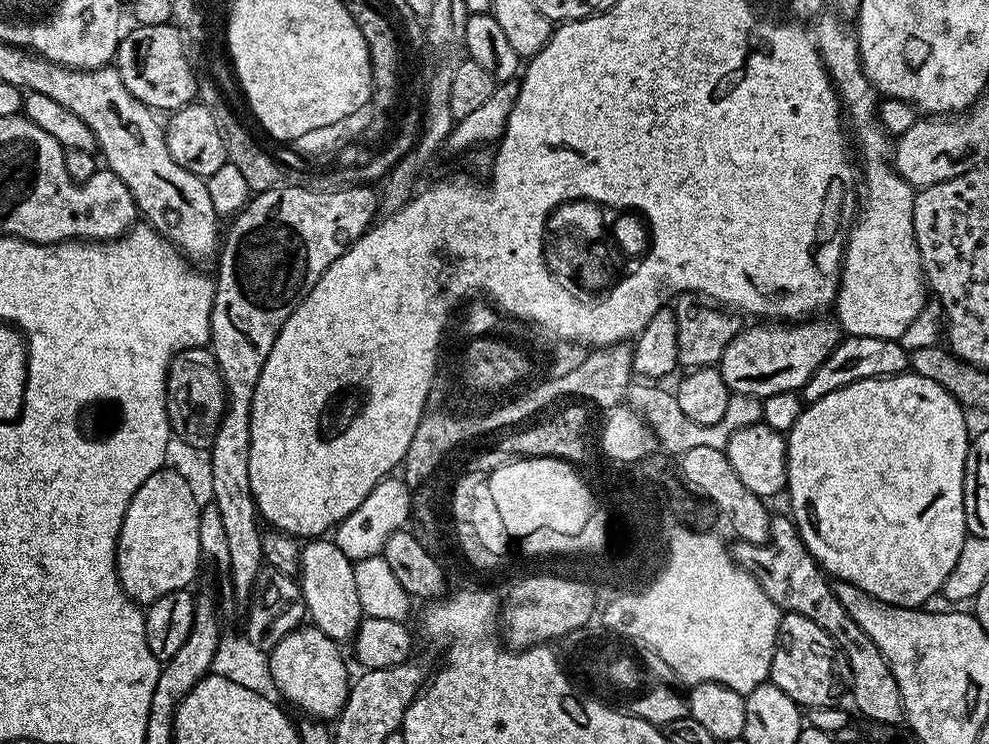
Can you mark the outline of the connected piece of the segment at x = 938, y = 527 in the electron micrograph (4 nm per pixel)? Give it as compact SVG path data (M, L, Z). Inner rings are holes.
M914 371L902 372L898 376L883 376L877 380L854 382L850 386L842 386L826 398L815 400L807 405L804 412L794 422L794 426L786 433L788 441L788 504L792 521L796 523L798 534L816 563L824 569L829 577L845 580L858 586L866 594L874 594L882 602L897 604L903 608L918 608L927 605L932 595L943 589L946 578L954 570L954 562L958 562L958 554L962 554L962 546L966 539L964 527L964 463L970 443L970 431L964 421L965 409L959 400L955 400L938 382L930 382L930 378L922 378Z

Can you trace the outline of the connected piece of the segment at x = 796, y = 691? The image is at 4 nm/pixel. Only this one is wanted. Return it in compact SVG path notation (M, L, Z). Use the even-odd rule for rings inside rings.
M784 612L780 617L780 635L768 675L778 690L805 709L835 704L850 688L848 660L843 652L837 649L826 630L810 622L810 618L793 612Z

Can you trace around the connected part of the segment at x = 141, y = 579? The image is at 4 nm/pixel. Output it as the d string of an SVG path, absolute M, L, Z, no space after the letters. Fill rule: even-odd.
M171 466L158 469L138 486L116 543L116 573L131 600L147 606L162 594L189 587L202 565L198 542L200 510L191 482Z

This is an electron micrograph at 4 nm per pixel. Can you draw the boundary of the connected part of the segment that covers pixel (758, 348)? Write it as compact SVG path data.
M812 318L807 322L756 322L753 328L741 327L740 333L726 346L718 365L722 382L726 382L728 391L737 396L755 396L763 398L770 394L796 392L803 389L804 383L830 358L842 339L842 332L831 319Z

